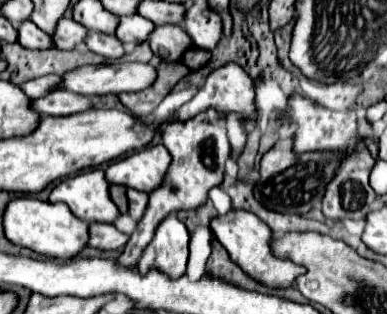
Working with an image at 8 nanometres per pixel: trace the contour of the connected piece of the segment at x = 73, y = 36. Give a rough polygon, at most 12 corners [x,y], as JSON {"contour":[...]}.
{"contour":[[62,19],[52,35],[58,49],[70,51],[84,43],[88,29]]}

